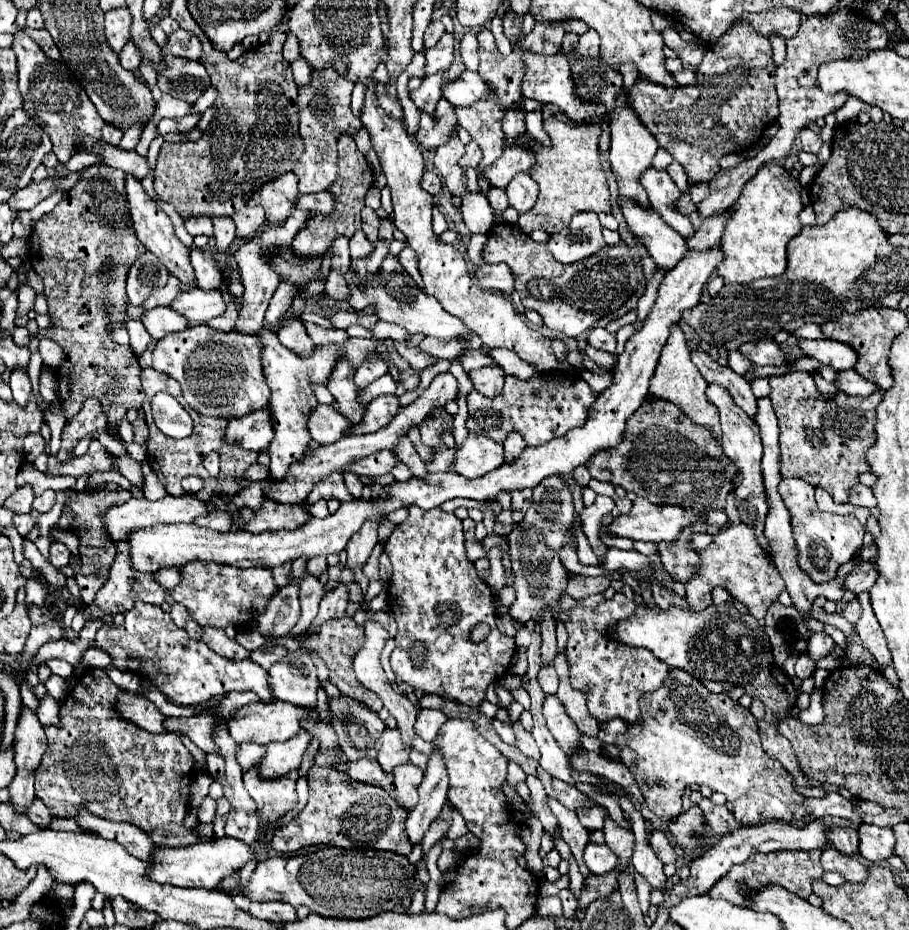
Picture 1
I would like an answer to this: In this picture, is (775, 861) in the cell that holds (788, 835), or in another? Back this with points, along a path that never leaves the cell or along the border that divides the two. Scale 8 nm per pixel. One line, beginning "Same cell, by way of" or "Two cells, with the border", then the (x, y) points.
Two cells, with the border (708, 894), (709, 890), (721, 878), (724, 878), (725, 874), (728, 874), (733, 866), (742, 864), (753, 854), (777, 852), (777, 850), (822, 849)

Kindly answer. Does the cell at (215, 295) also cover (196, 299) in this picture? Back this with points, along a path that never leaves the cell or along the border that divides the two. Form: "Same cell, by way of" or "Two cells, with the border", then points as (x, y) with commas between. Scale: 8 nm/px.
Same cell, by way of (205, 300)

